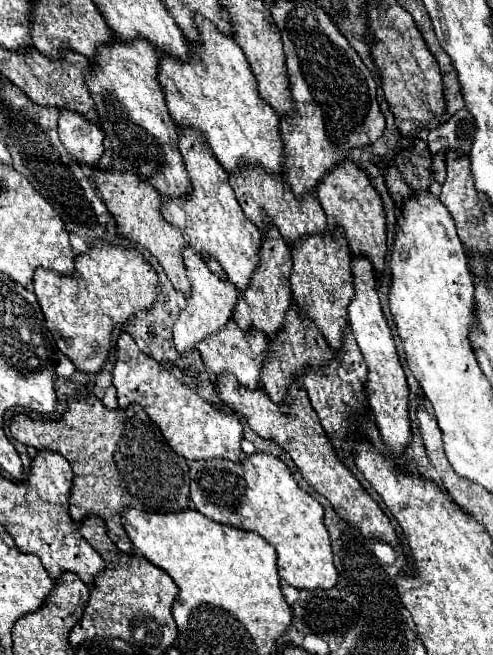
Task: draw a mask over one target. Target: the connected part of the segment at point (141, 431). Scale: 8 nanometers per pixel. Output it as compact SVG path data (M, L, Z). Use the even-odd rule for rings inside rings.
M75 396L67 400L67 410L57 420L33 420L25 414L15 414L9 422L9 430L15 440L25 446L33 446L35 450L51 450L59 452L73 468L73 494L69 498L69 516L73 522L81 522L85 516L95 514L103 518L107 536L113 544L123 550L131 552L133 546L129 536L121 526L121 512L123 508L141 508L147 512L181 512L185 510L189 498L189 478L187 478L187 464L185 458L179 456L169 448L165 438L161 436L159 428L153 420L147 418L143 408L117 408L109 410L103 402L95 396Z

